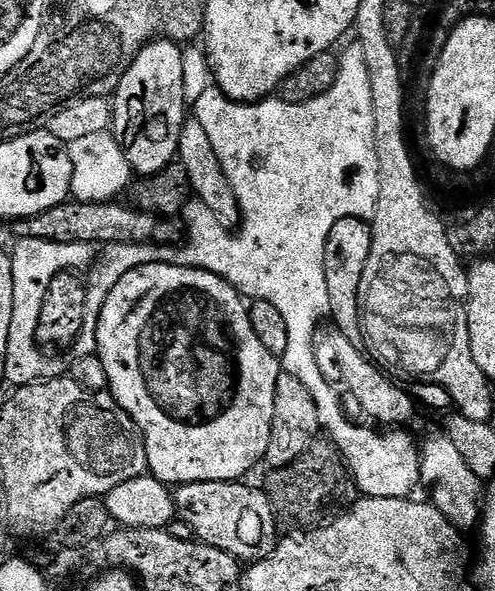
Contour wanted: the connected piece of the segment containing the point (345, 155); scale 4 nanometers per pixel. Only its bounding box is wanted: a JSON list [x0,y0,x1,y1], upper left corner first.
[75,46,421,498]

